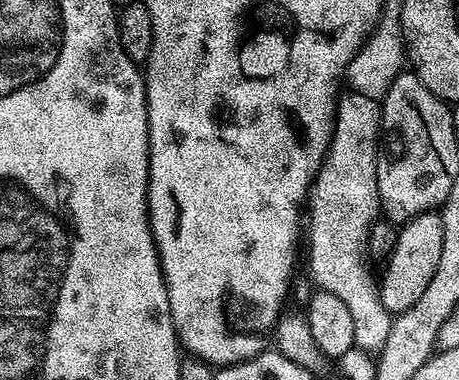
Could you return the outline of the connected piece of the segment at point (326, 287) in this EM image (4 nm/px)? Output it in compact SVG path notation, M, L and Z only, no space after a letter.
M353 90L339 95L334 109L330 151L314 177L308 197L309 275L321 291L336 294L336 298L348 306L355 345L371 354L384 346L392 319L392 313L382 304L382 289L366 253L370 231L380 216L378 153L381 123L379 101L364 98L364 94Z

